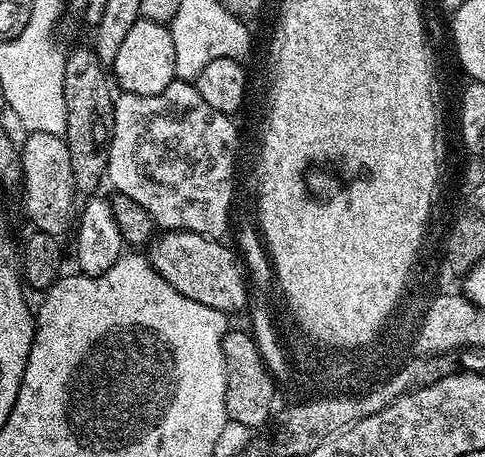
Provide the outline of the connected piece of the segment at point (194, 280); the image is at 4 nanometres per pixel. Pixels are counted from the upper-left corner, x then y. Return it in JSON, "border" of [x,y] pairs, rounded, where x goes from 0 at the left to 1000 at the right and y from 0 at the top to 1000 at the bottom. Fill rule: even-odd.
{"border":[[[346,503],[307,532],[305,562],[318,593],[338,604],[371,648],[388,648],[388,656],[404,656],[404,665],[429,665],[460,683],[509,676],[511,608],[493,558],[472,536],[386,503]]]}

